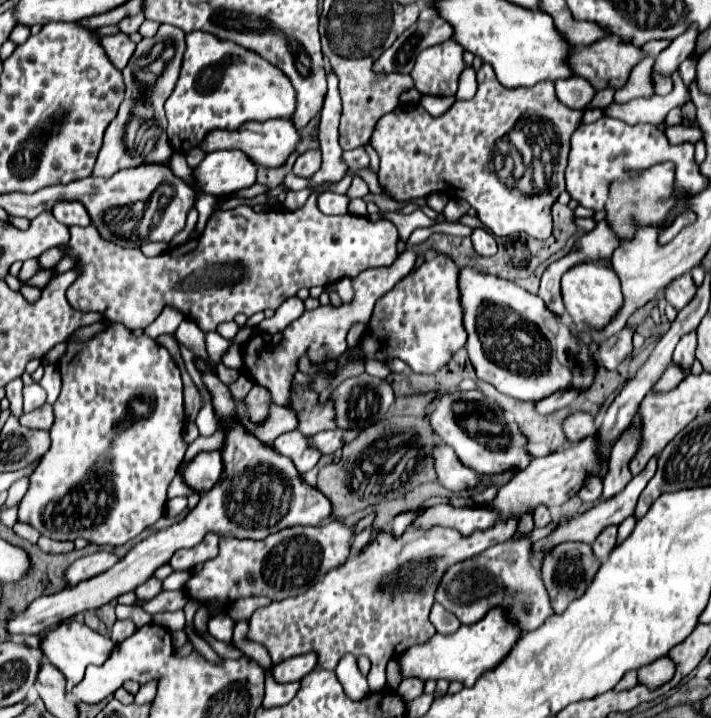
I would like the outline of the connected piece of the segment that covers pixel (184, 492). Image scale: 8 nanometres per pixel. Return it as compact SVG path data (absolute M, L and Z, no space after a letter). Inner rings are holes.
M174 478L172 484L168 486L168 500L176 498L176 496L190 496L192 490L190 488L184 488L184 482L180 478Z

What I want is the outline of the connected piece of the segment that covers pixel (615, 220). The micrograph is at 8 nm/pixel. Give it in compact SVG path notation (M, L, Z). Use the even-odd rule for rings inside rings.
M662 162L662 164L648 168L642 174L626 174L614 180L610 186L608 200L606 200L608 222L624 240L630 240L632 234L644 224L662 222L668 216L668 208L676 204L676 200L672 198L672 184L674 184L674 164L672 162Z

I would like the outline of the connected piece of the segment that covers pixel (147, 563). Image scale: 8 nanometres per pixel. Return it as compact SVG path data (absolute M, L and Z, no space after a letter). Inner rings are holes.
M194 358L196 368L202 372L202 382L206 390L212 396L214 416L218 422L224 424L224 446L222 446L222 478L218 484L214 484L208 492L202 494L198 506L174 526L160 530L156 534L150 534L148 538L140 540L132 550L118 560L110 570L102 572L100 576L94 576L90 580L84 580L76 586L64 588L58 594L52 596L40 596L40 600L34 600L24 612L12 616L6 622L6 632L10 636L28 636L28 634L40 634L48 626L60 624L60 620L68 620L76 616L78 612L98 610L100 606L108 604L120 594L132 592L136 586L152 578L154 570L162 564L168 564L172 554L180 548L192 548L204 540L208 532L214 532L218 536L232 536L232 538L264 538L272 532L280 532L290 526L316 526L330 518L330 504L328 498L322 492L316 492L316 488L308 486L302 476L298 474L292 460L276 452L274 446L268 446L260 442L254 434L250 434L242 422L236 418L236 402L228 390L220 382L220 378L212 372L210 364ZM238 480L248 480L242 488L238 486Z

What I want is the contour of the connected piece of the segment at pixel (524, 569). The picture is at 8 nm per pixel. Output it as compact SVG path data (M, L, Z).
M526 512L520 516L516 534L510 540L490 546L488 550L484 550L464 562L452 564L444 572L444 576L436 588L436 596L434 596L436 602L442 604L448 612L452 612L462 624L474 624L492 606L510 604L522 596L522 612L512 612L518 618L520 628L524 632L528 632L528 630L536 630L538 626L542 626L544 620L554 614L554 610L550 606L550 598L544 588L544 582L530 562L530 554L532 554L530 532L532 530L534 530L532 512Z

